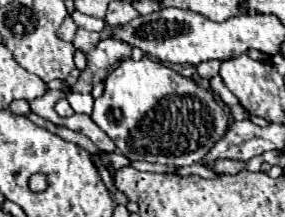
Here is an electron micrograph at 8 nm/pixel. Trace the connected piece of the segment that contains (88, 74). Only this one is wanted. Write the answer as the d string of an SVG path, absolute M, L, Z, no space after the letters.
M103 39L93 51L87 53L87 69L81 71L73 91L91 93L93 85L103 81L111 71L111 67L115 67L125 57L131 57L131 47L127 43L115 39Z

